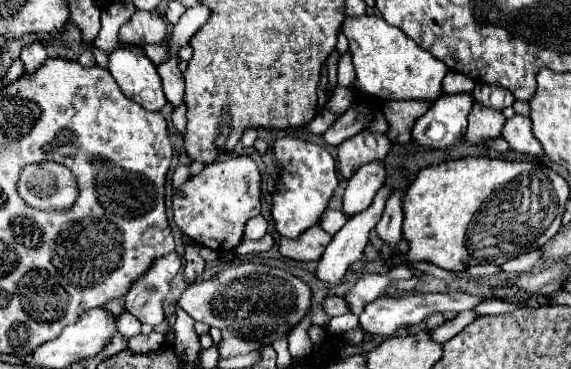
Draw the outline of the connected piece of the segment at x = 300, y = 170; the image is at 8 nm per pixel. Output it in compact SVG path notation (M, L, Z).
M302 138L276 140L272 152L280 162L278 190L272 196L272 218L276 232L284 238L298 238L304 230L318 224L334 188L338 186L334 160L326 148L310 144Z

